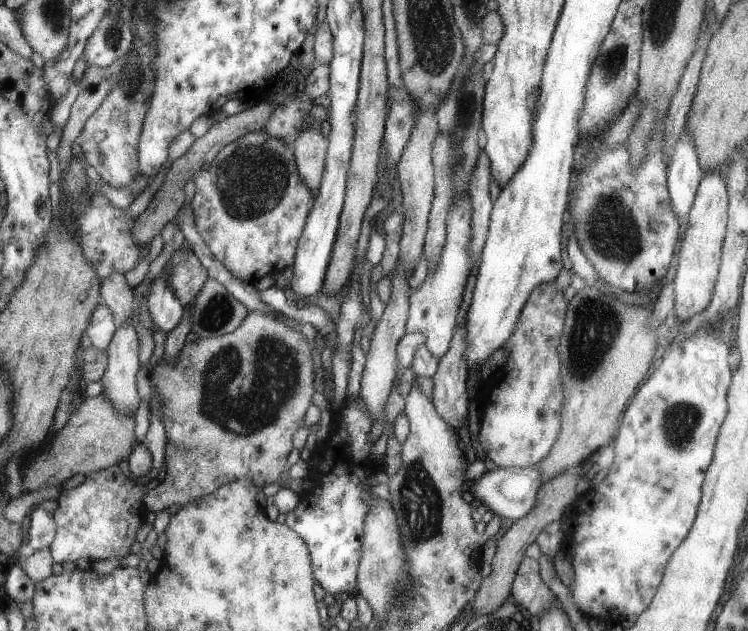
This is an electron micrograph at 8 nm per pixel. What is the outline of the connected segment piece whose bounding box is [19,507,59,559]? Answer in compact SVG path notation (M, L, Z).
M44 507L36 508L31 520L29 541L19 552L20 558L30 558L40 549L51 548L56 540L58 531L59 524L55 514L50 513Z

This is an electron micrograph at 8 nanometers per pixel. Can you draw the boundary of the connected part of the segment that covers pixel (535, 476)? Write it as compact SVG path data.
M490 465L483 476L469 482L468 494L475 497L480 504L484 502L494 512L493 514L515 521L526 516L534 508L541 483L540 472L536 470L535 466L520 468L518 466L496 467Z

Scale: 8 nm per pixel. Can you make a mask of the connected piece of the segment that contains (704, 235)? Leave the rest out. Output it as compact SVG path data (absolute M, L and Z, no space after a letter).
M707 170L698 185L692 210L685 218L688 228L684 232L680 252L678 252L678 266L674 280L675 302L673 311L682 320L694 322L698 316L709 307L717 286L720 274L722 255L724 249L722 242L726 234L726 220L729 220L728 193L724 176L716 170Z

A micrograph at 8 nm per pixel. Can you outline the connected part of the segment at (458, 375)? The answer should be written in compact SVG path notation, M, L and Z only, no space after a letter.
M466 317L460 318L456 330L452 335L452 340L448 349L448 352L439 358L437 364L436 374L433 376L433 403L434 408L437 408L438 414L457 430L461 426L466 426L468 420L467 411L470 403L468 394L466 394L466 381L468 378L468 362L466 362L466 346L468 346L468 340L466 340Z

